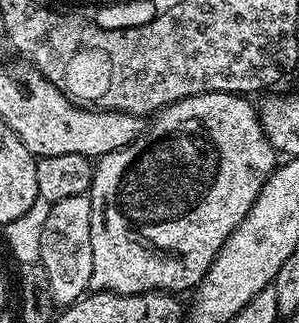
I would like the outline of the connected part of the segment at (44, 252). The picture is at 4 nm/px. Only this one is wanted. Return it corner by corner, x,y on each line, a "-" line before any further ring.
72,195
53,202
40,234
39,262
48,275
48,287
58,307
69,307
90,289
92,279
92,231
90,230
90,198

